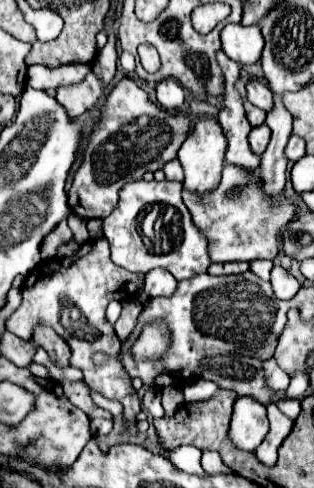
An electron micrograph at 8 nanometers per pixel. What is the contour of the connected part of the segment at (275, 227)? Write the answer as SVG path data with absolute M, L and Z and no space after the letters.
M225 164L223 180L215 192L207 196L199 196L199 194L183 190L183 202L191 212L193 224L205 234L209 258L213 262L239 262L239 260L251 262L255 258L273 260L279 254L279 232L287 226L289 220L295 218L295 206L291 202L287 202L285 198L281 198L279 202L271 202L271 198L261 194L259 172L249 174L249 172L243 172L243 168L235 168L231 164Z

